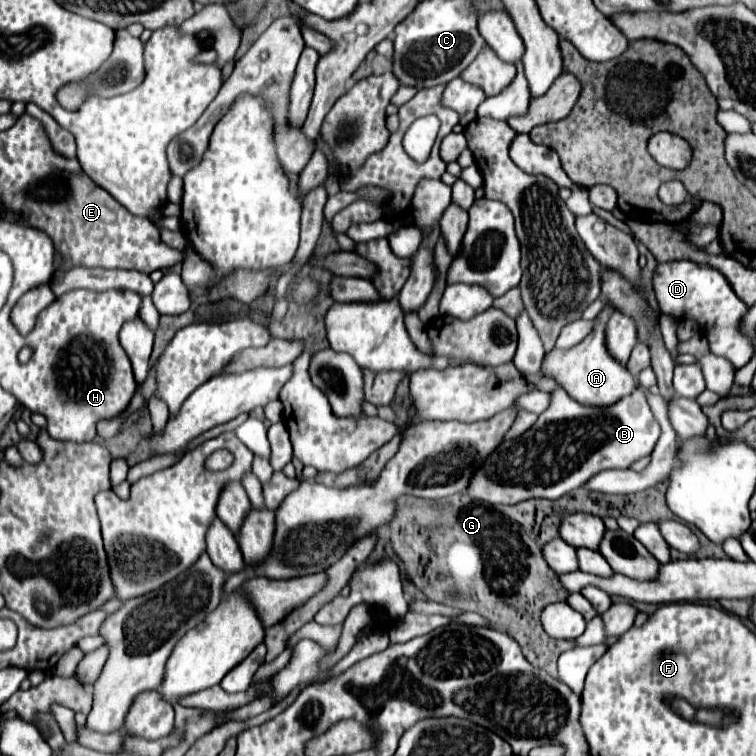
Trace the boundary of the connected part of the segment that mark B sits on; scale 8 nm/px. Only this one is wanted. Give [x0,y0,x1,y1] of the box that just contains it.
[467,388,661,504]

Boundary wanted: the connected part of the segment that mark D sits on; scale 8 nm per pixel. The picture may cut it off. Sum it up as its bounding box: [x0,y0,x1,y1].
[653,260,755,370]

